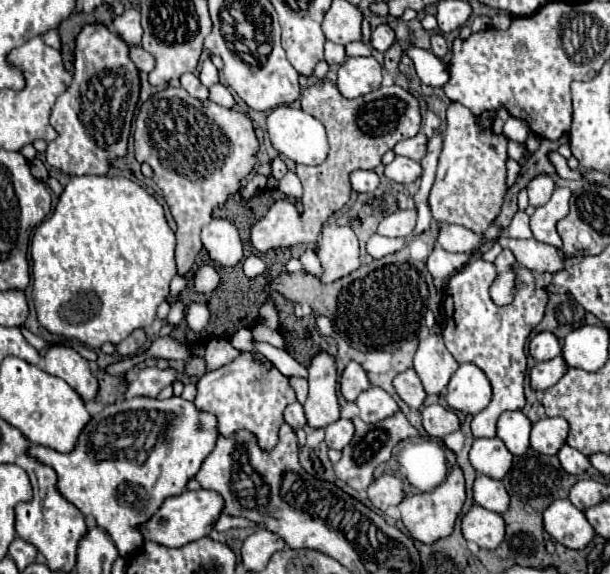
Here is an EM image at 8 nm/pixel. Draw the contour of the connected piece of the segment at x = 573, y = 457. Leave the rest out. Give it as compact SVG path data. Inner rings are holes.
M567 444L559 450L557 456L559 456L559 460L561 460L561 466L565 466L565 470L567 470L569 474L581 476L581 474L585 474L585 472L591 468L589 458L583 456L579 450L567 446Z

